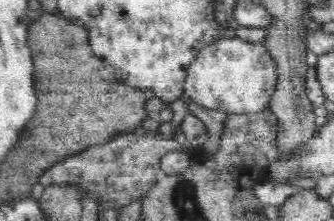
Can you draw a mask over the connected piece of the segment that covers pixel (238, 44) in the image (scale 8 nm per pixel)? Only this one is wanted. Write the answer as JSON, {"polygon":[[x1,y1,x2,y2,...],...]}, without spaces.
{"polygon":[[226,36,210,42,188,65,185,93,188,101,204,109,242,115,268,109,278,85,278,66,263,42]]}

